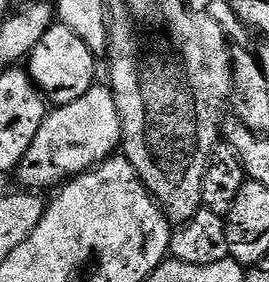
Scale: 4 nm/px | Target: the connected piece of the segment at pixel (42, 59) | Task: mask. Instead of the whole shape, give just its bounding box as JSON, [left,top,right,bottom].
[27,22,98,106]

